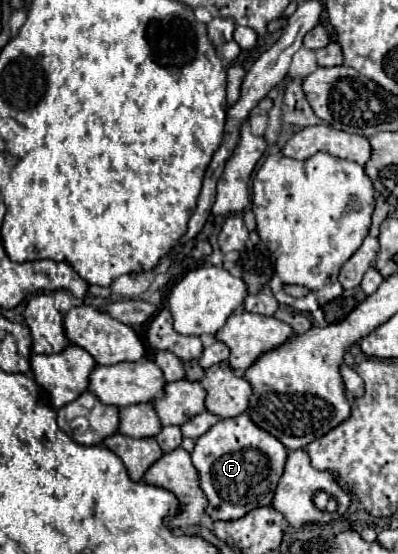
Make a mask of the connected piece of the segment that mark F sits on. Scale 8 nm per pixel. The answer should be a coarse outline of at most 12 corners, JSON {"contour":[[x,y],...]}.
{"contour":[[246,412],[196,440],[212,520],[270,506],[286,446]]}

